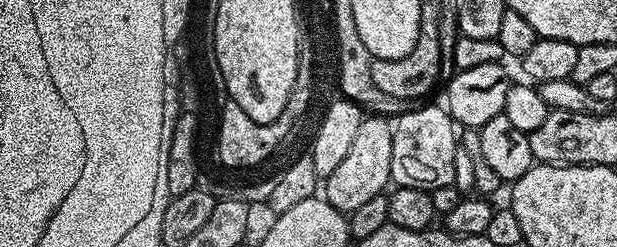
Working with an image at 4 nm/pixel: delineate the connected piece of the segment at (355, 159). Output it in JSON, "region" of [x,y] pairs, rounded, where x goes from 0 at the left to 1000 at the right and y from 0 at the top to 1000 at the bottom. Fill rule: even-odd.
{"region":[[[590,466],[583,518],[579,526],[579,563],[572,571],[572,591],[566,623],[540,688],[540,704],[527,717],[520,745],[522,789],[538,826],[548,858],[566,866],[579,850],[579,834],[587,834],[590,818],[598,818],[598,802],[611,802],[629,773],[627,745],[635,741],[634,660],[637,656],[637,543],[634,538],[637,502],[621,470]]]}

